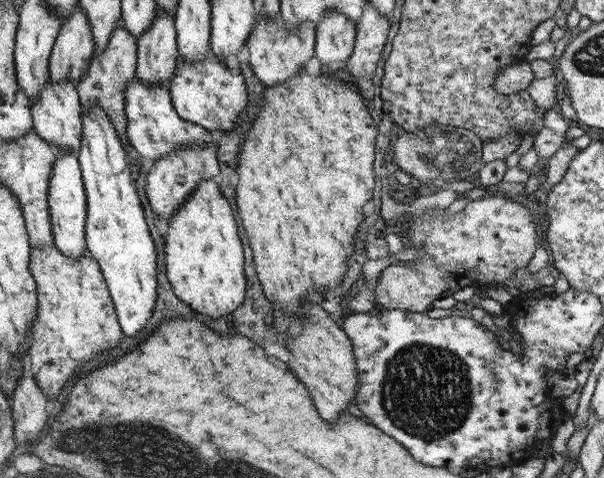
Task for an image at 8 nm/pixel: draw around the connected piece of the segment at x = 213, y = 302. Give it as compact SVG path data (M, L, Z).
M204 180L180 206L174 218L168 220L168 232L164 238L166 278L178 300L188 304L198 318L206 322L212 318L224 318L244 304L248 292L242 258L242 244L236 234L232 210L220 196L214 180Z

